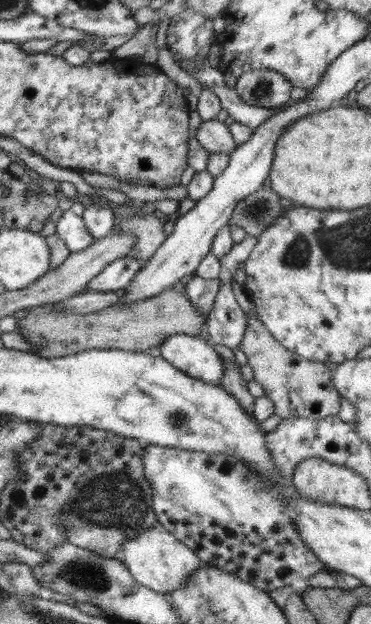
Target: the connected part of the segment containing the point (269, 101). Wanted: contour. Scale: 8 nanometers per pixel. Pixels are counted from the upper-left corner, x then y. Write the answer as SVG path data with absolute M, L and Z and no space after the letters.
M275 70L244 71L235 80L233 89L252 106L280 108L290 101L291 84Z

